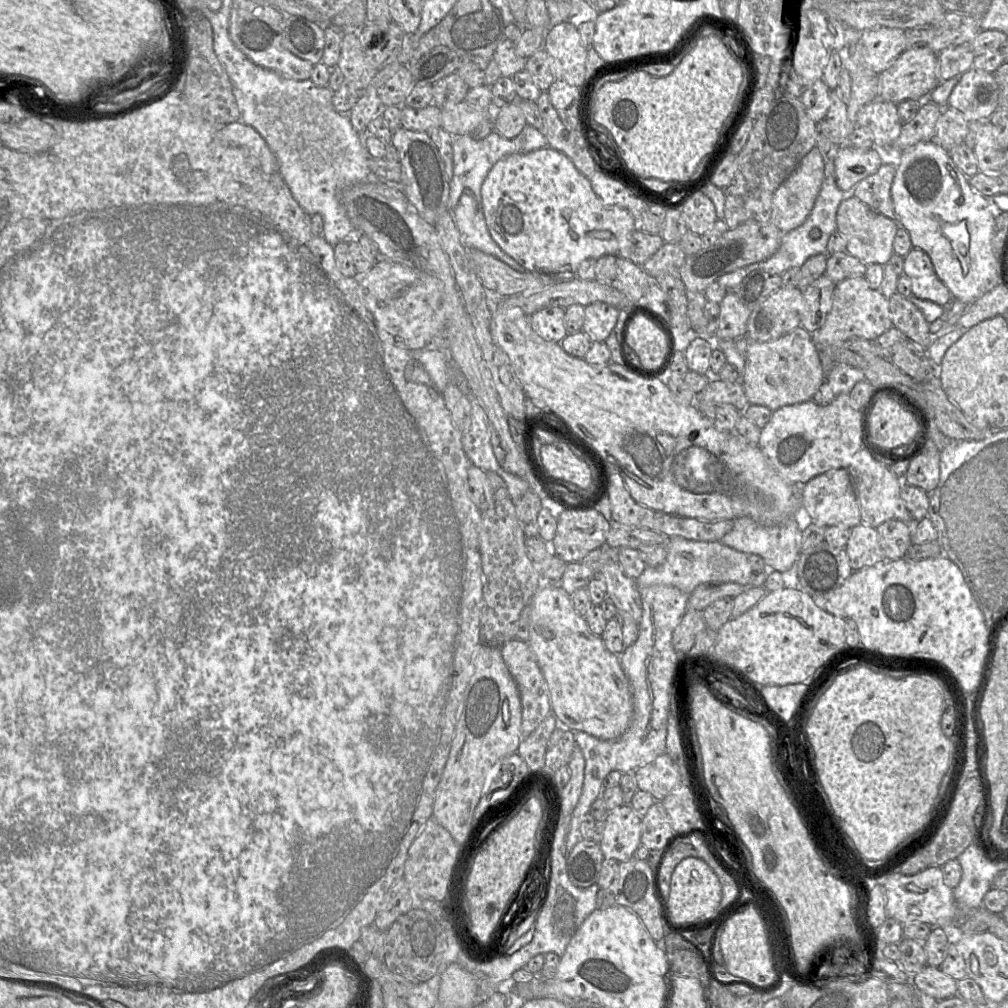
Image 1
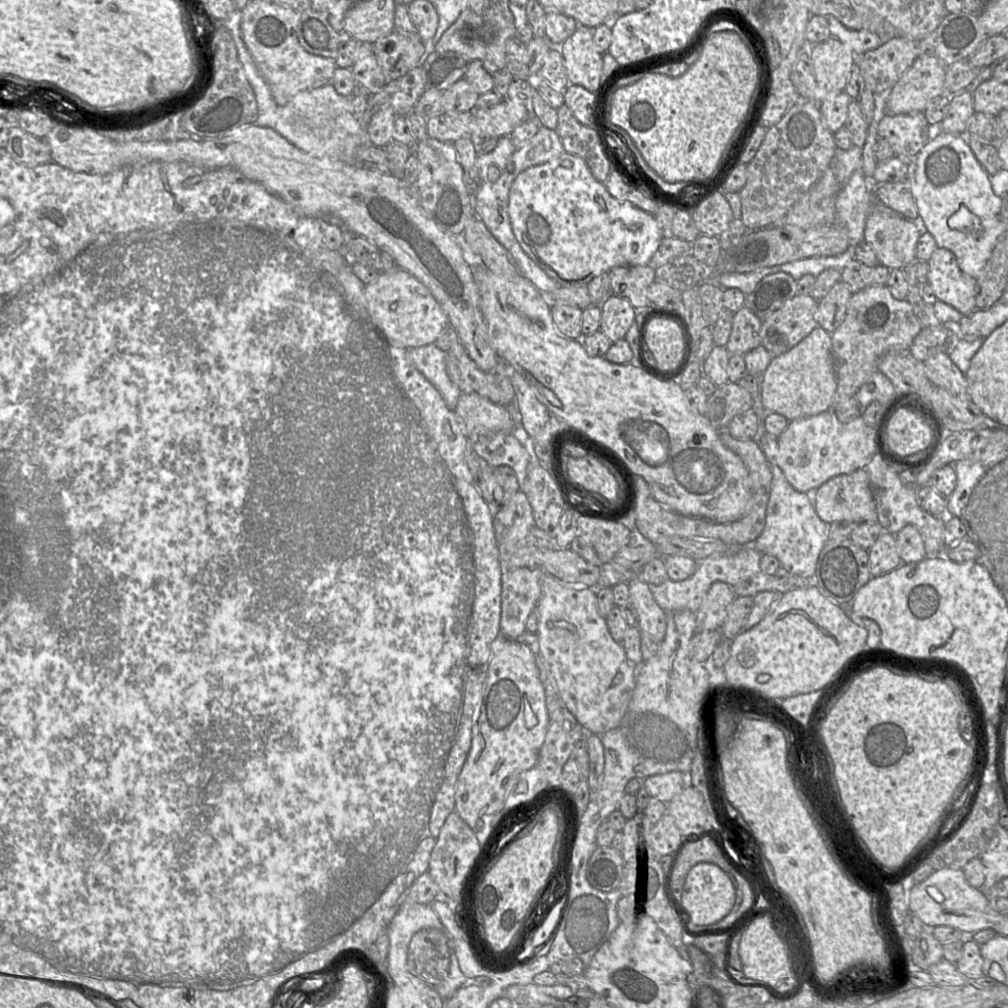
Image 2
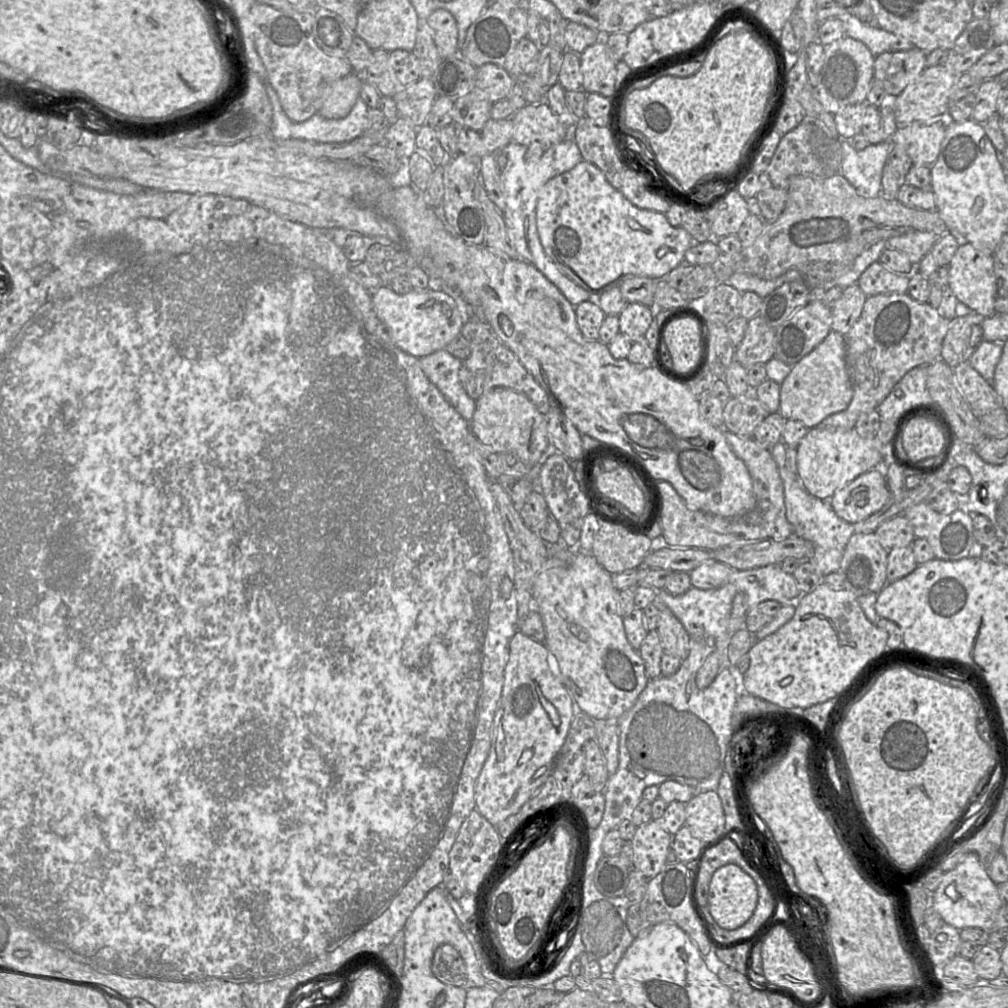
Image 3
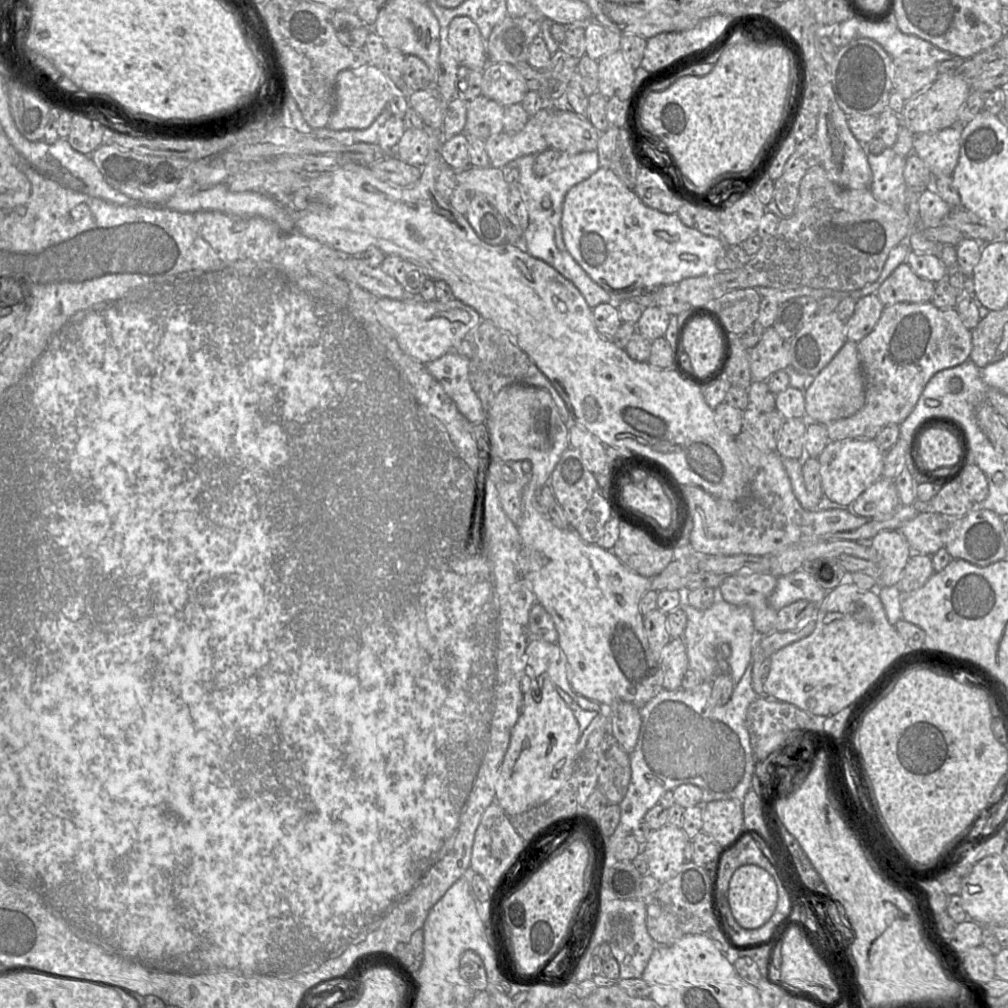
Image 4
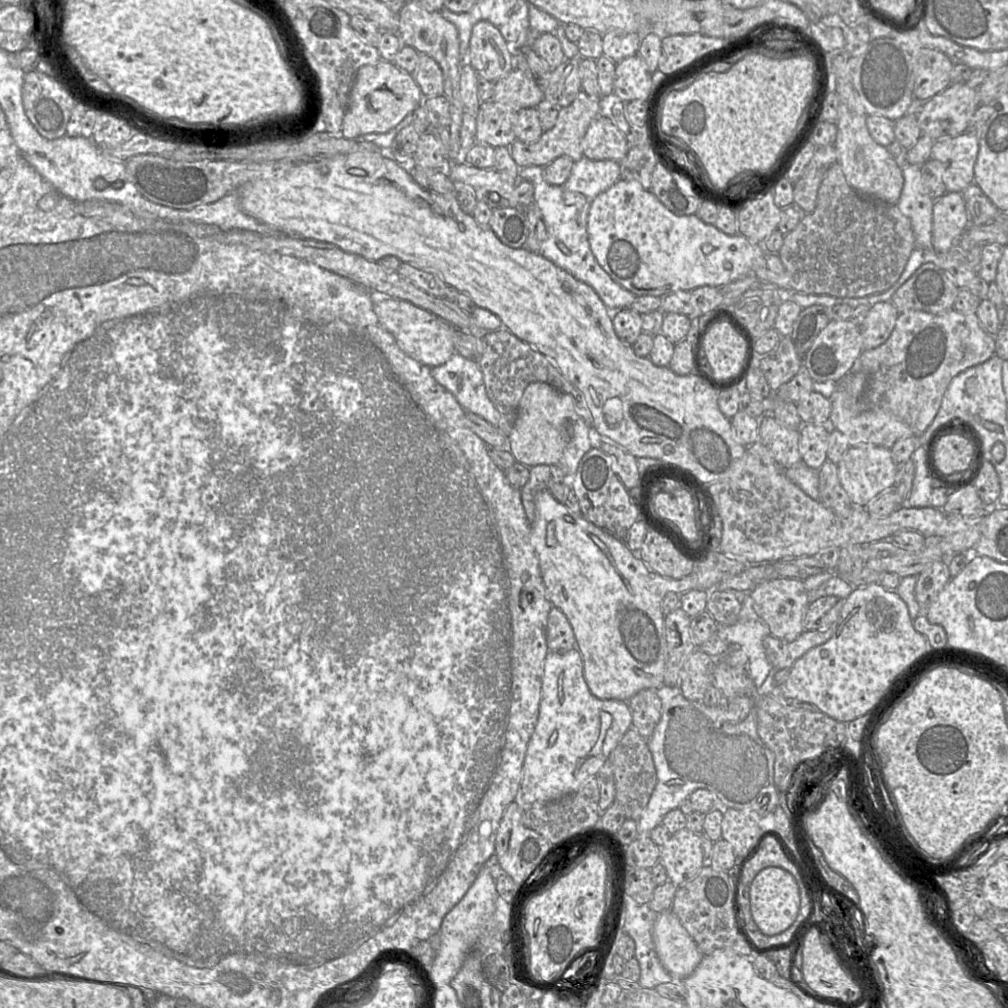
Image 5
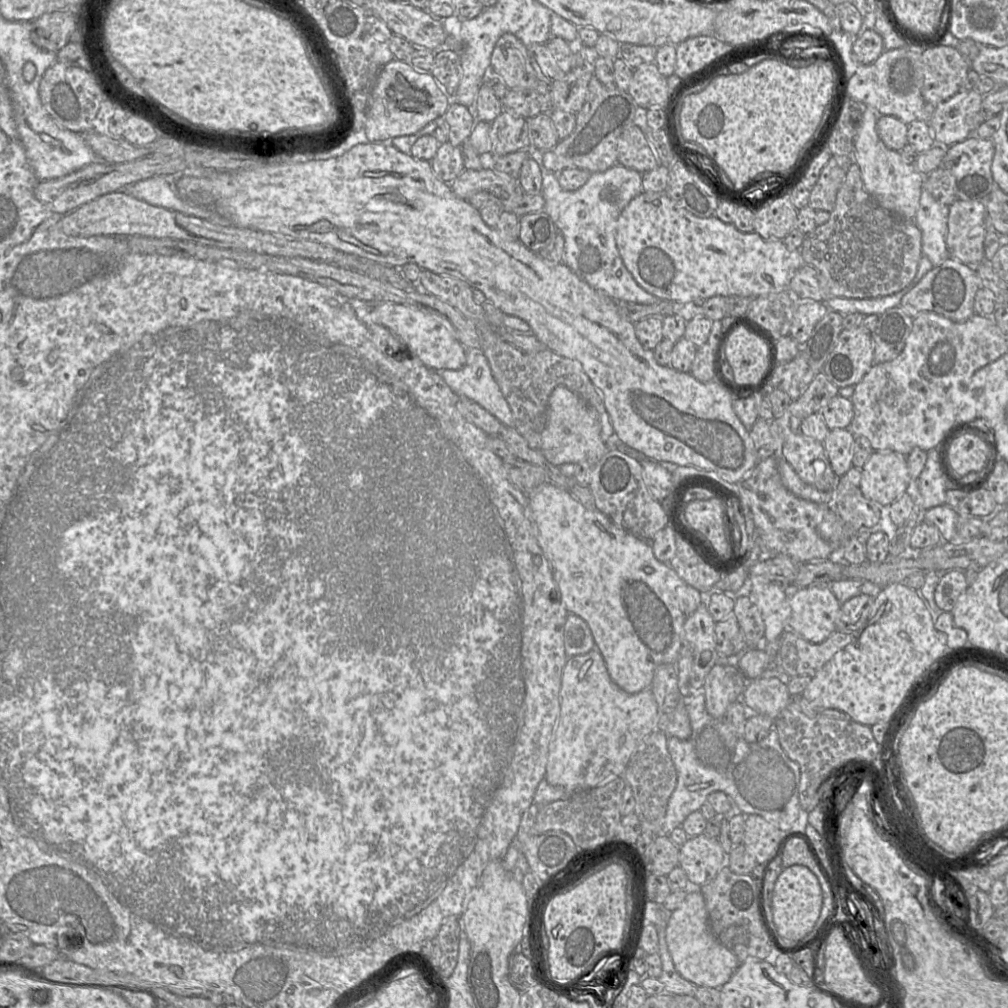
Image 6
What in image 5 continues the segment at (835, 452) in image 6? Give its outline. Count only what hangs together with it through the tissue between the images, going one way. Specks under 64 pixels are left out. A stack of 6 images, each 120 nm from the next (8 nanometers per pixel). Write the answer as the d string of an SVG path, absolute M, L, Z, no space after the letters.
M803 424L800 427L798 450L802 463L818 470L828 460L828 441L832 430L830 426L815 424Z

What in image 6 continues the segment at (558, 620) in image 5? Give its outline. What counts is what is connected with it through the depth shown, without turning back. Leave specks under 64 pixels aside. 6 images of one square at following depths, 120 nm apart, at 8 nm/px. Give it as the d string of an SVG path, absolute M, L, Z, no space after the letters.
M569 613L564 626L564 645L568 657L585 654L595 649L595 642L587 623Z

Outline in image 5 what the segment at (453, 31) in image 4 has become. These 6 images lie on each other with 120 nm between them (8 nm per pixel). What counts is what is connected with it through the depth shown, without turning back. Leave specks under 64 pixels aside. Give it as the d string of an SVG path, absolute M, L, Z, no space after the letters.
M488 21L477 22L469 42L469 63L477 74L496 82L515 69L515 43L508 43Z

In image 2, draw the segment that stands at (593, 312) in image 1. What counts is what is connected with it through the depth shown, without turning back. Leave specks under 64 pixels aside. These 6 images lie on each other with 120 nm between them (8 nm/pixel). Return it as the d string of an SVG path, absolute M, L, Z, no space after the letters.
M611 295L600 305L600 331L613 342L623 340L635 321L637 310L621 297Z

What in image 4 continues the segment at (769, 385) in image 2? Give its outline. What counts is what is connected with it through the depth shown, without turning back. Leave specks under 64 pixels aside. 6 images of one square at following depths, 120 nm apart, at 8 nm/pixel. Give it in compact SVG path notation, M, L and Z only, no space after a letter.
M847 341L831 362L814 377L804 390L805 418L819 424L849 417L860 410L864 404L866 382L862 364L855 342Z

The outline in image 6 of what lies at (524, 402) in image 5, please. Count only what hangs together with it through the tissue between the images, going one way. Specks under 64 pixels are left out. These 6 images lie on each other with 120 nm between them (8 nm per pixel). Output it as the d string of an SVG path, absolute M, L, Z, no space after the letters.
M557 386L549 397L540 451L556 466L567 463L596 464L608 451L599 437L599 431L598 412L595 408L575 392L564 386Z

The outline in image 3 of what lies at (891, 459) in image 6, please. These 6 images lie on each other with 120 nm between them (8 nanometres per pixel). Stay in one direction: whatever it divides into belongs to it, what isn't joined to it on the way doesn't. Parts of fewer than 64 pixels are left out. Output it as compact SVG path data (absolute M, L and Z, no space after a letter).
M810 428L795 450L797 472L805 489L822 500L830 500L836 491L882 460L877 438L867 439L855 429Z

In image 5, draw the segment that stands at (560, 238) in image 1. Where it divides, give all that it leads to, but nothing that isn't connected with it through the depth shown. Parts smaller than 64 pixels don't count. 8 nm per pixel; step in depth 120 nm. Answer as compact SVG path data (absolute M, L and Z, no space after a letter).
M621 178L606 191L600 193L591 203L588 220L587 233L590 249L599 265L609 274L609 276L623 288L632 292L636 296L665 296L675 291L691 291L701 286L721 286L733 282L756 270L759 260L764 256L764 251L760 244L753 243L742 235L727 235L718 230L713 225L709 225L700 220L696 215L677 216L670 212L650 191L642 187L639 182L629 181Z

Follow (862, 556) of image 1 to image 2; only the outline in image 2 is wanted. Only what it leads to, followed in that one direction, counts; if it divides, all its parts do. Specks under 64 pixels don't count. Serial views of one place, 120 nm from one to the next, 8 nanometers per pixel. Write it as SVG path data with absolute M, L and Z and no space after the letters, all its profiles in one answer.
M891 533L883 534L876 540L868 550L868 557L872 577L887 574L904 564L897 550L895 536Z

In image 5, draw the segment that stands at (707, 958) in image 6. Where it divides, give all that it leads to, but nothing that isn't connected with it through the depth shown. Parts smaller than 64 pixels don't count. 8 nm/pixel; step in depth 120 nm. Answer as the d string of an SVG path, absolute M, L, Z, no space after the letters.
M671 909L658 915L653 939L661 963L675 979L690 976L705 956Z

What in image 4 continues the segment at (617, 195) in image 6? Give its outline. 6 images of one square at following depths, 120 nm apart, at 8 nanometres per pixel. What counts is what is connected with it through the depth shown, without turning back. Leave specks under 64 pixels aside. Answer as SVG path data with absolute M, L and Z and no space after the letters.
M595 151L561 153L553 171L541 177L533 171L534 160L535 155L526 155L506 165L508 168L516 168L519 171L518 184L524 192L524 202L528 210L529 224L523 233L522 246L530 255L546 262L572 282L591 308L612 302L614 297L594 282L569 254L563 241L561 228L564 198L572 187L589 178L601 167L597 153Z

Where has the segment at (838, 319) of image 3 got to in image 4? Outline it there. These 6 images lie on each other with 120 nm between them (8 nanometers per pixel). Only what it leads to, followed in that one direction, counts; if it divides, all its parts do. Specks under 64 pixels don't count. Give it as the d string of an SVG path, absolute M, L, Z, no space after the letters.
M867 295L856 300L853 315L845 321L848 341L860 342L872 332L879 321L885 305L875 295Z

